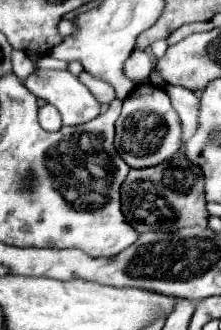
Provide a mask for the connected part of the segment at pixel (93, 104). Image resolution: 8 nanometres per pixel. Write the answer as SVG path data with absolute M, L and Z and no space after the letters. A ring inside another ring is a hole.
M35 68L25 86L37 98L53 104L61 112L65 126L85 124L99 114L101 106L95 96L67 70Z

